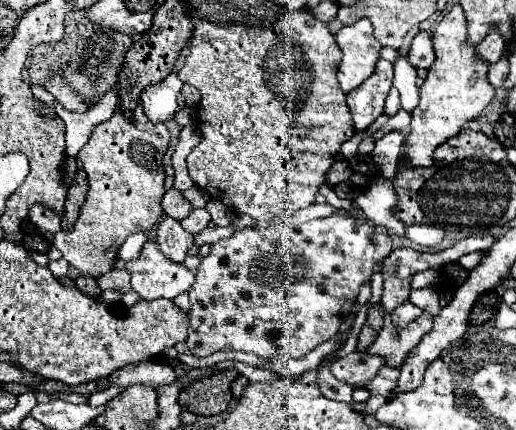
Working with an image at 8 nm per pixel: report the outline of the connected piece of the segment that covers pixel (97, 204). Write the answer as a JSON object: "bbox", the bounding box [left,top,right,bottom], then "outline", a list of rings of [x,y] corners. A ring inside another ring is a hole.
{"bbox":[52,104,170,278],"outline":[[[140,104],[132,114],[134,118],[128,120],[124,110],[116,108],[114,116],[98,124],[88,144],[78,152],[80,166],[88,178],[86,202],[80,208],[76,226],[60,230],[52,242],[70,266],[94,278],[110,270],[128,234],[150,232],[162,214],[160,202],[166,192],[162,156],[168,148],[170,134],[164,124],[150,122]],[[140,162],[146,162],[146,166]]]}

